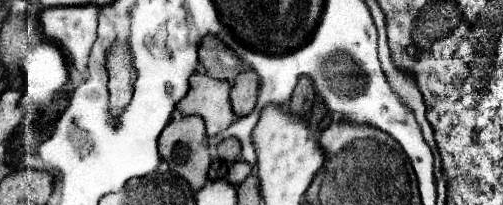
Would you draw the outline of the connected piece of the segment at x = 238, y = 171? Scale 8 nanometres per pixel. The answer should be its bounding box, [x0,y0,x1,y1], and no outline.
[225,161,251,187]

